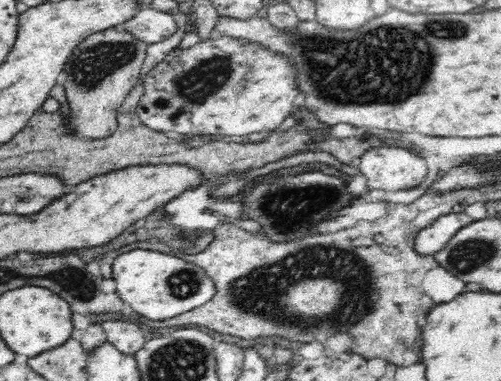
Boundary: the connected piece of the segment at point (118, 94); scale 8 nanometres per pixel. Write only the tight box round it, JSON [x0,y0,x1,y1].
[65,27,149,139]

